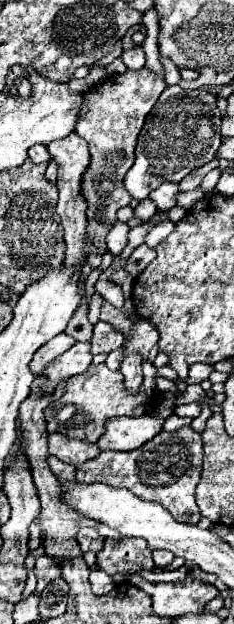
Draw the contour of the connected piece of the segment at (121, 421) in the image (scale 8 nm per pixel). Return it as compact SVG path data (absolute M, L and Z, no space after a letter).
M162 410L158 416L140 416L140 418L110 418L106 422L106 434L98 438L100 450L134 450L154 438L162 430L162 420L172 410Z

